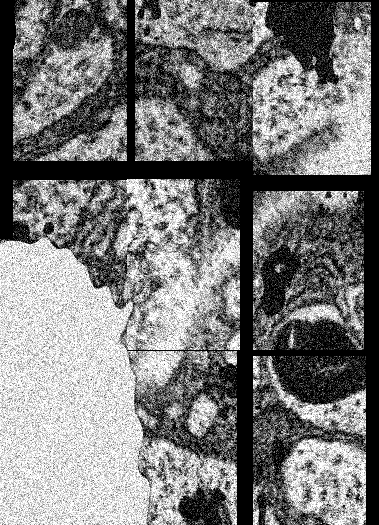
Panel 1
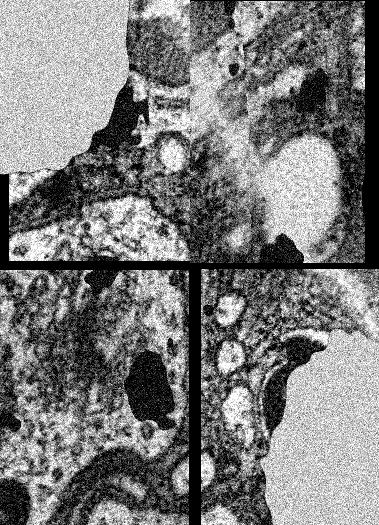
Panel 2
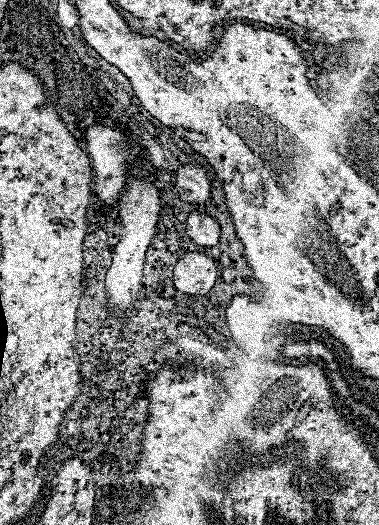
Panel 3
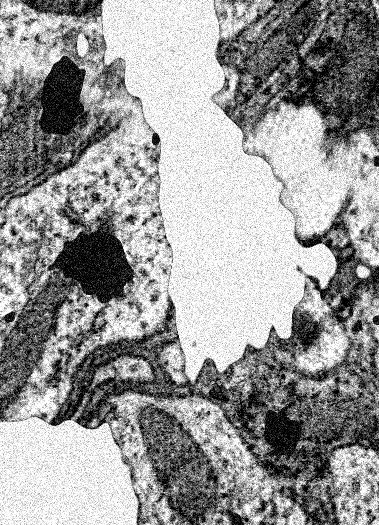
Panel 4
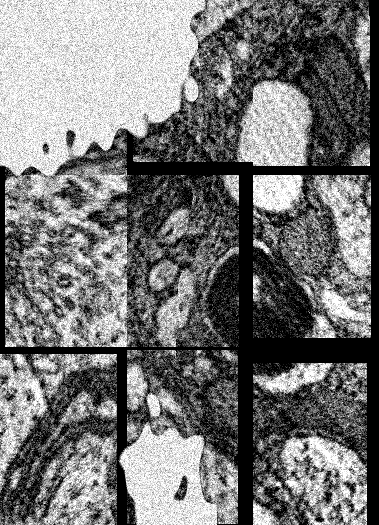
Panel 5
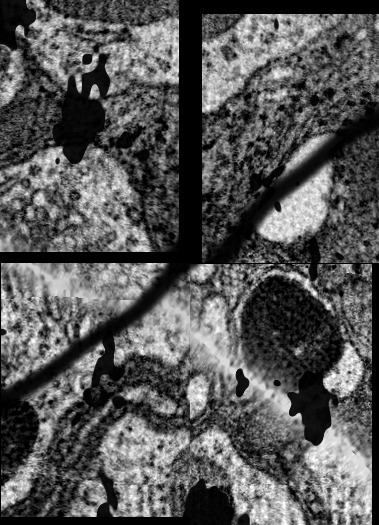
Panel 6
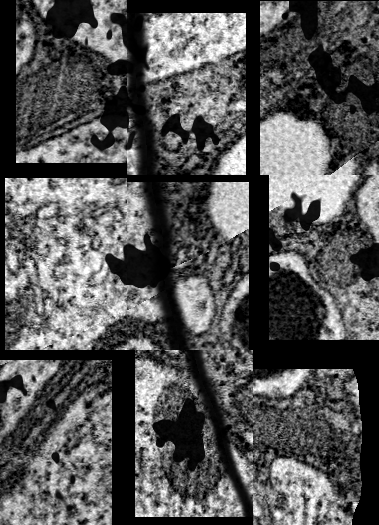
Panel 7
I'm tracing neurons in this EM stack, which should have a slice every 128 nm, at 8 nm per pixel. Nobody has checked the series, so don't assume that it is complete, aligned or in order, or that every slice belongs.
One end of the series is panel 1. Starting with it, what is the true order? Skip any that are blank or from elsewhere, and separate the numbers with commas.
1, 2, 6, 5, 7, 4, 3

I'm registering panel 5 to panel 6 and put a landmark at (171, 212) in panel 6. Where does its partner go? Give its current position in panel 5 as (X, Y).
(154, 208)

